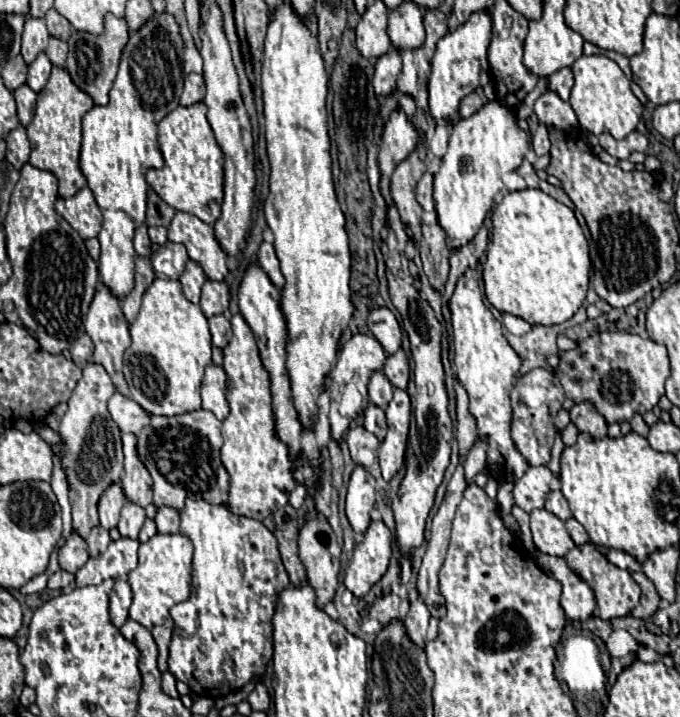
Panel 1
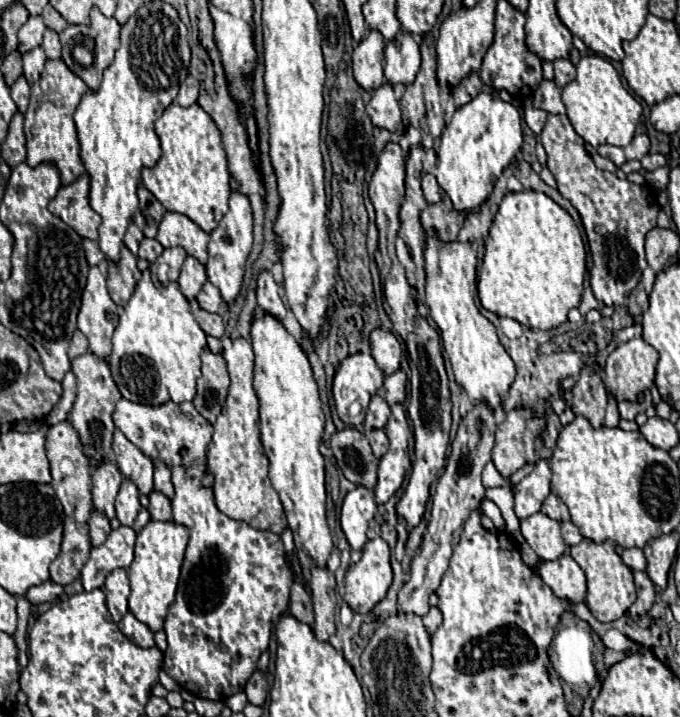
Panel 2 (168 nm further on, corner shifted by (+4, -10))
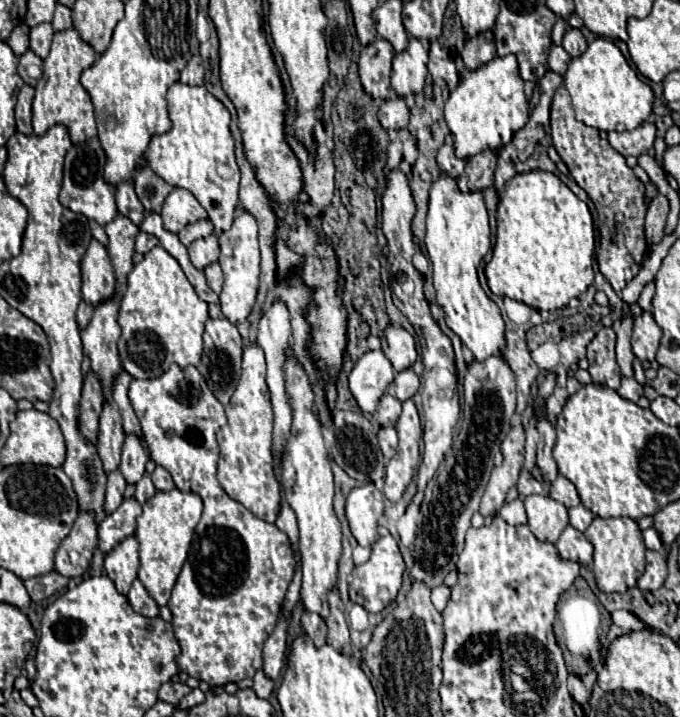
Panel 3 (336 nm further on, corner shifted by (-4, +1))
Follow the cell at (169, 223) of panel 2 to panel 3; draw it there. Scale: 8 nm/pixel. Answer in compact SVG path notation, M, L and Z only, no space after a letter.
M173 189L173 193L165 199L161 217L167 231L179 233L191 221L207 219L207 211L187 189Z

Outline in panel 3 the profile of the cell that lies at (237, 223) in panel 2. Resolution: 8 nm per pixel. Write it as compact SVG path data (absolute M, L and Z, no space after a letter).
M237 209L237 215L233 219L233 225L229 231L223 231L219 235L219 265L225 273L225 285L219 295L221 299L221 309L225 317L231 323L245 321L247 315L251 313L251 307L255 303L257 295L257 285L259 285L259 245L257 245L257 221L247 213L245 209Z

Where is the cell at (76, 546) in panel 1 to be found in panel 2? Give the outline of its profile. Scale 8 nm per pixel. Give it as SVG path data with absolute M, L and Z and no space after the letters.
M63 420L63 422L49 428L45 450L47 450L47 458L51 462L51 476L53 476L51 486L55 488L55 494L65 508L63 542L61 542L59 556L51 562L51 580L61 584L61 586L67 586L81 574L81 568L89 560L89 552L91 552L91 540L87 538L89 536L87 522L89 522L89 516L91 516L91 510L93 510L91 464L89 464L89 458L83 452L83 444L81 444L77 430L71 426L69 420Z

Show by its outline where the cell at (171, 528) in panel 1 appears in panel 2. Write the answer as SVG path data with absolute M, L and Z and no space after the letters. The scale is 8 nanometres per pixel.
M153 490L149 494L149 512L153 520L171 520L171 502L165 494Z

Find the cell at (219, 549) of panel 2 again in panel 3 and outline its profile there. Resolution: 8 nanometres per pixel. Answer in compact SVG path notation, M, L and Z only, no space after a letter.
M173 365L167 373L157 379L135 379L129 385L129 401L141 423L145 443L149 447L151 459L165 467L177 489L193 491L203 499L203 515L195 527L189 557L181 569L181 575L173 587L169 609L173 613L173 631L179 641L181 653L177 665L189 677L209 683L211 687L223 687L227 683L237 683L241 679L253 679L261 669L261 649L267 637L273 633L279 617L283 597L291 585L295 559L289 537L275 525L255 517L235 499L231 499L217 481L219 447L215 433L227 423L223 405L215 399L201 373L195 367L181 369Z

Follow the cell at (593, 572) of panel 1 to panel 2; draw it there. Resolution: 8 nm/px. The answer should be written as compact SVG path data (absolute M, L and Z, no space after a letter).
M583 538L579 544L569 548L569 554L575 558L575 562L587 574L585 604L589 606L593 616L601 622L613 622L619 616L623 616L627 612L627 608L635 602L637 594L635 594L635 584L633 584L633 570L615 552L615 544L611 540L597 544L589 538Z

